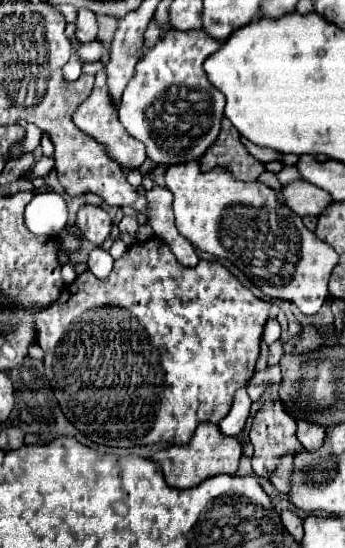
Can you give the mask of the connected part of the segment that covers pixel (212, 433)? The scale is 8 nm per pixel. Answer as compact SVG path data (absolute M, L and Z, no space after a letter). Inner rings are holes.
M201 422L197 426L193 438L189 440L189 444L171 446L167 450L161 450L161 452L153 454L151 458L155 462L159 460L169 486L173 486L173 488L191 488L191 486L197 486L201 480L211 478L215 474L235 474L241 454L243 454L243 450L241 450L241 444L237 442L237 438L225 436L223 432L219 432L217 424Z

